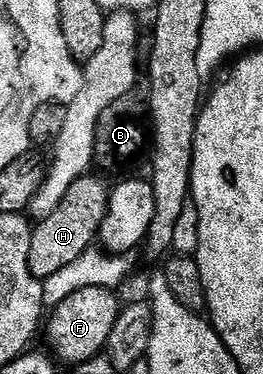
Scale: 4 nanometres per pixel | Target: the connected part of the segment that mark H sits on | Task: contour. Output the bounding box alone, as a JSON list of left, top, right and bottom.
[28,174,111,281]

